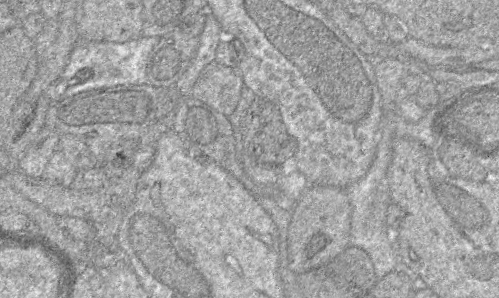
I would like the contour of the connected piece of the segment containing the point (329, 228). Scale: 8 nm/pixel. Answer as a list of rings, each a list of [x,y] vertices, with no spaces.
[[[310,185],[291,211],[288,268],[296,275],[327,265],[350,246],[351,205],[345,189]]]

